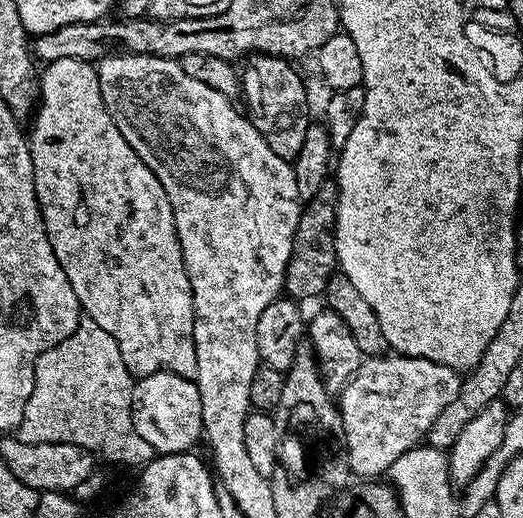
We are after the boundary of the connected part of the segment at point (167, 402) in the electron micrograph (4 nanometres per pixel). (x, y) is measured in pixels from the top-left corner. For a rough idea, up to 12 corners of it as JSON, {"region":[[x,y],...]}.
{"region":[[171,371],[133,384],[134,428],[179,454],[202,428],[200,389]]}

